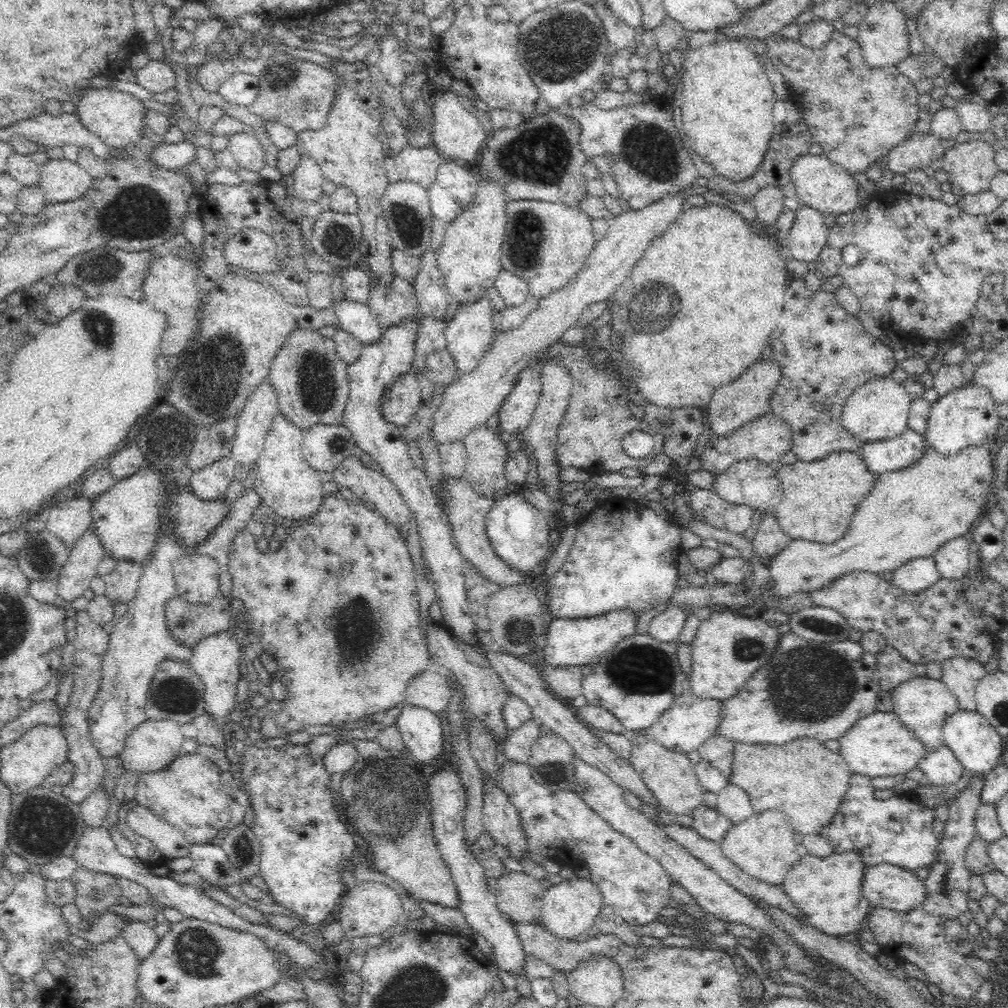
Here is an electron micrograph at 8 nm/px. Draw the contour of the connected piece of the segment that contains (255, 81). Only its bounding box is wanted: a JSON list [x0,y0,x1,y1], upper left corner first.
[219,71,259,107]

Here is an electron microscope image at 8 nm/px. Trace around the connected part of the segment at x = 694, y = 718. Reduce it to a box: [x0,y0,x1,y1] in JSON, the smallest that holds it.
[638,691,722,754]

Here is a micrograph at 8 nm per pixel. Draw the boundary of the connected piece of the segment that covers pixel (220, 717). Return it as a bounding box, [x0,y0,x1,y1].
[187,631,243,727]

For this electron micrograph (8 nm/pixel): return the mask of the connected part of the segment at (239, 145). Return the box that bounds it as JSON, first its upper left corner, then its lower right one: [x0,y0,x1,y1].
[226,129,267,172]

